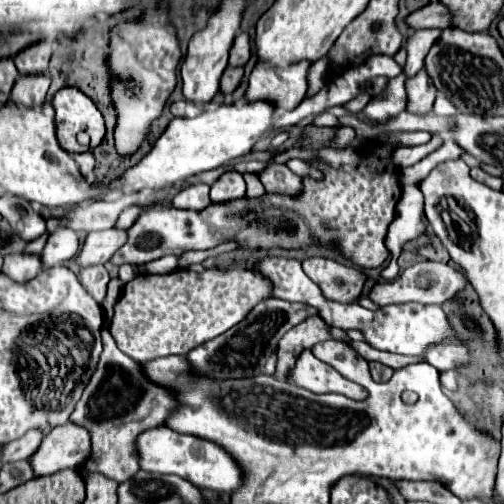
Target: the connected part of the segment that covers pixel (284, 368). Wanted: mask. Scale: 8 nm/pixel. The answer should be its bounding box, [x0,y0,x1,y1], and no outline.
[275,316,331,380]

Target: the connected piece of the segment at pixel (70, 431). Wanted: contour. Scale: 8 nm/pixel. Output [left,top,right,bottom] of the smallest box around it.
[29,422,91,476]

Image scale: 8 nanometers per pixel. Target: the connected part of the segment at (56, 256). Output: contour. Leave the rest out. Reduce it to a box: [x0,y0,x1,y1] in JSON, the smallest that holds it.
[41,228,79,268]

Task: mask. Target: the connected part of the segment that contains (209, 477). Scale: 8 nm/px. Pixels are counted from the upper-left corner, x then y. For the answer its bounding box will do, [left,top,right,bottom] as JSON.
[137,426,241,494]

